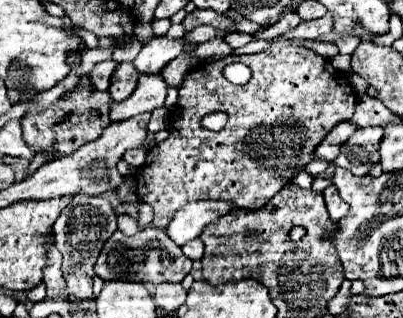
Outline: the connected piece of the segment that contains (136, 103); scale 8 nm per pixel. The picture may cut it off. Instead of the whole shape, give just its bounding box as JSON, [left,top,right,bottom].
[108,73,168,121]

